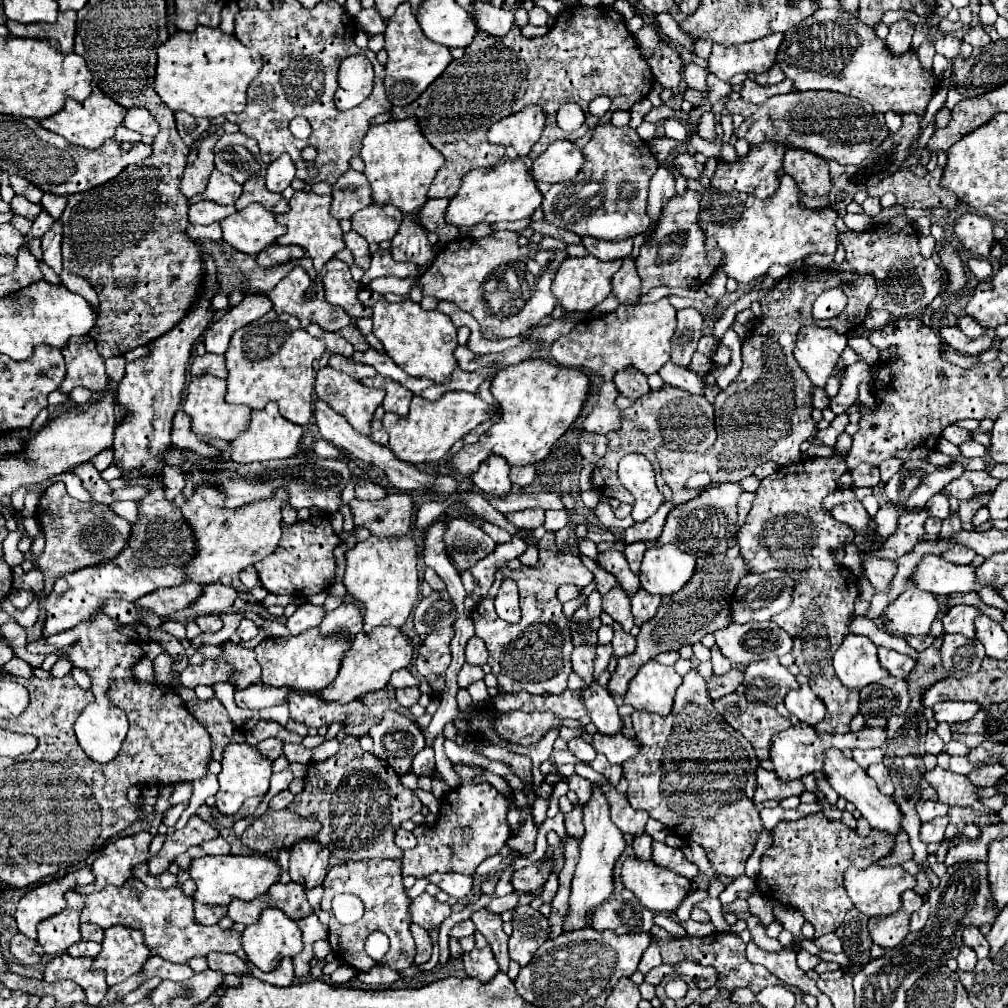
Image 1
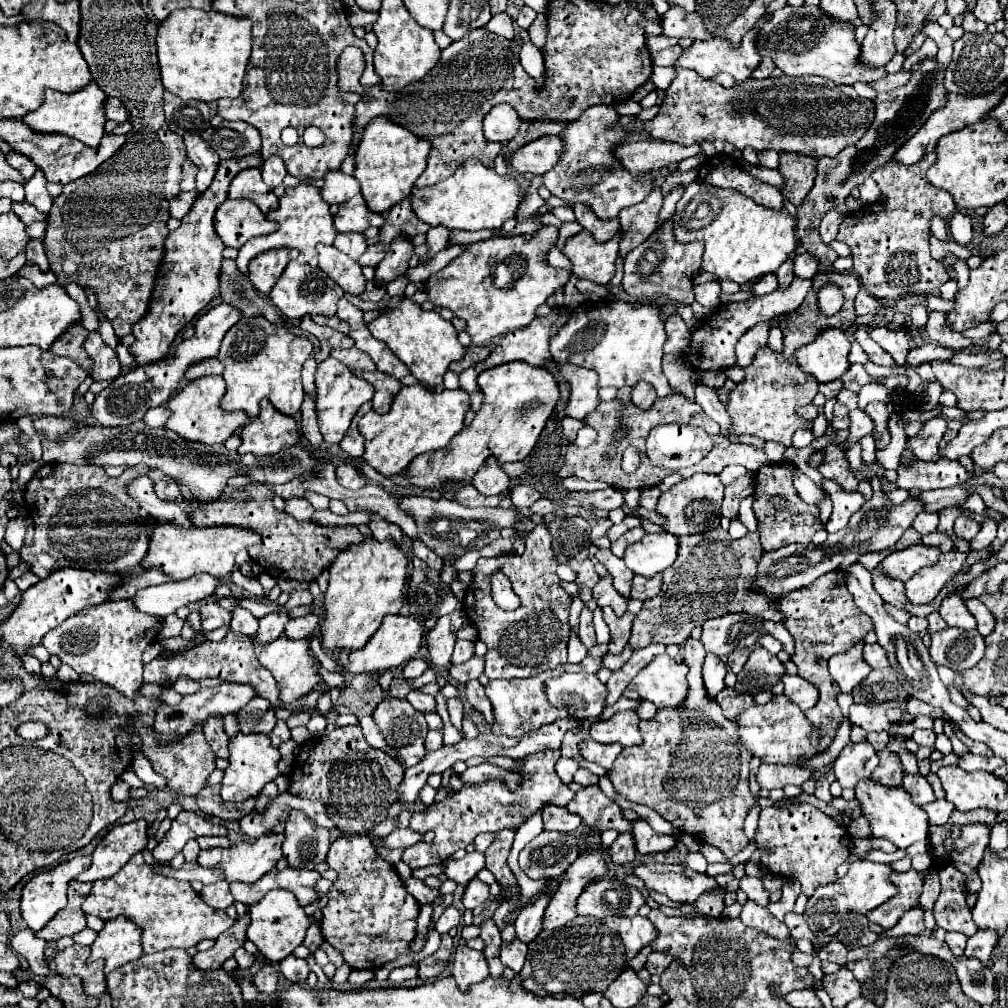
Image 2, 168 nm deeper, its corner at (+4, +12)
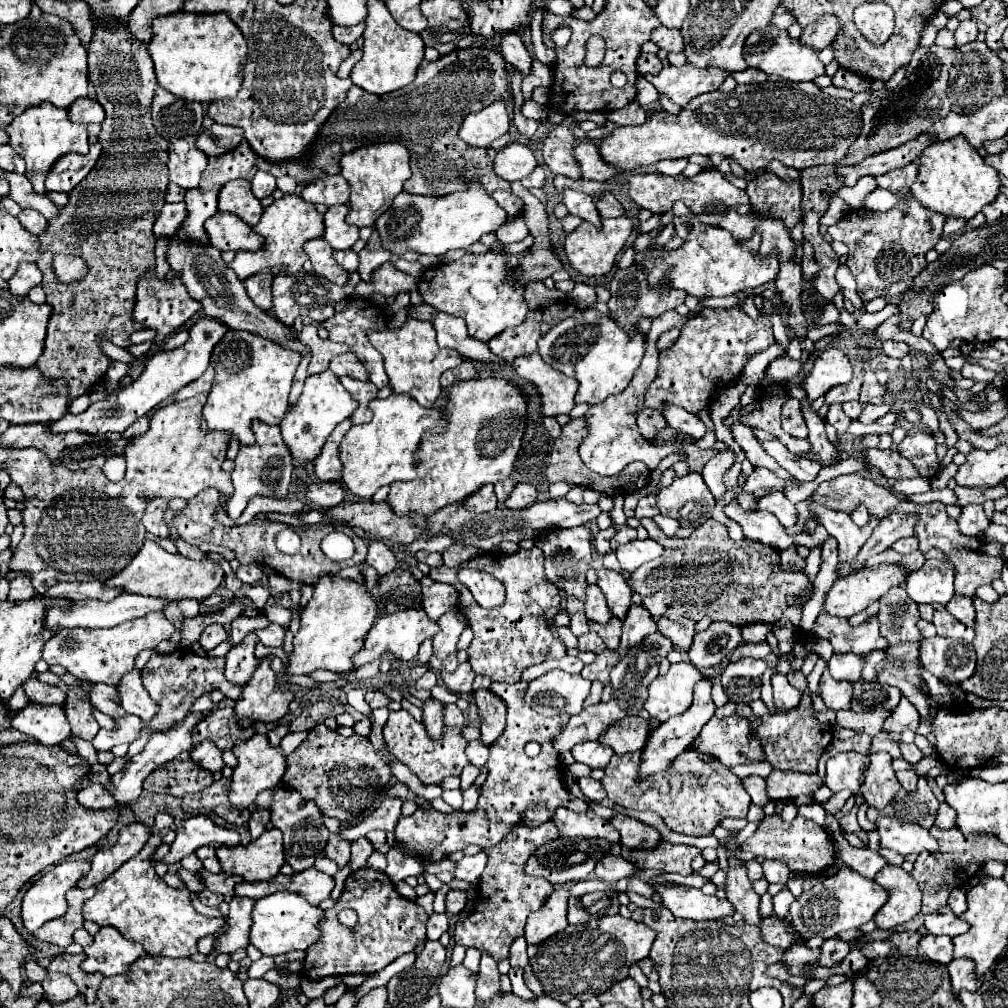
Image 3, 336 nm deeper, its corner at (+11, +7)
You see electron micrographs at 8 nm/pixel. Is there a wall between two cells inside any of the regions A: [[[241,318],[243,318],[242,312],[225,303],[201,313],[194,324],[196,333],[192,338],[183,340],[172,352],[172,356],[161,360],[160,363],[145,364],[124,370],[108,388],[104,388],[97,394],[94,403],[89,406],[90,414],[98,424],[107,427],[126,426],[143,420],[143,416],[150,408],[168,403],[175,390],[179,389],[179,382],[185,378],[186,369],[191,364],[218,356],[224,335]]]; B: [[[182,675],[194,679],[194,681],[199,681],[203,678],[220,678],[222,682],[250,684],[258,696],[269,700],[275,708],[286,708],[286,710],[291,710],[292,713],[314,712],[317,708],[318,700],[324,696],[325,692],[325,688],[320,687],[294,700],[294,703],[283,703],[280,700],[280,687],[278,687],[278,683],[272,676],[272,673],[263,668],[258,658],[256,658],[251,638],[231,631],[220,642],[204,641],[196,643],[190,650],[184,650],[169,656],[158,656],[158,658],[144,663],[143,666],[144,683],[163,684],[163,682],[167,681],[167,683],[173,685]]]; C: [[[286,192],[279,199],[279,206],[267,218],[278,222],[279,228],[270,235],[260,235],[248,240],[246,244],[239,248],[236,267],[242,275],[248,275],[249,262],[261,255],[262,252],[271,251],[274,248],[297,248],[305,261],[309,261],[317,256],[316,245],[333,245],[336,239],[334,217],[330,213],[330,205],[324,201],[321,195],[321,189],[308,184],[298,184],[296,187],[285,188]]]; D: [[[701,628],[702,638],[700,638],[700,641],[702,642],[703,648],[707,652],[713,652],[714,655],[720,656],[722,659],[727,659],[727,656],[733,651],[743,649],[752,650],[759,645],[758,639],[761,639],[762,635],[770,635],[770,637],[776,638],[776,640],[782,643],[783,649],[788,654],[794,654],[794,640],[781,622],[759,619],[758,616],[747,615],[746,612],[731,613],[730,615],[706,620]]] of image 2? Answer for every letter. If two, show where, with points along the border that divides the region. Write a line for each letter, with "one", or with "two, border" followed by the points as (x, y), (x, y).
A: one
B: one
C: one
D: one

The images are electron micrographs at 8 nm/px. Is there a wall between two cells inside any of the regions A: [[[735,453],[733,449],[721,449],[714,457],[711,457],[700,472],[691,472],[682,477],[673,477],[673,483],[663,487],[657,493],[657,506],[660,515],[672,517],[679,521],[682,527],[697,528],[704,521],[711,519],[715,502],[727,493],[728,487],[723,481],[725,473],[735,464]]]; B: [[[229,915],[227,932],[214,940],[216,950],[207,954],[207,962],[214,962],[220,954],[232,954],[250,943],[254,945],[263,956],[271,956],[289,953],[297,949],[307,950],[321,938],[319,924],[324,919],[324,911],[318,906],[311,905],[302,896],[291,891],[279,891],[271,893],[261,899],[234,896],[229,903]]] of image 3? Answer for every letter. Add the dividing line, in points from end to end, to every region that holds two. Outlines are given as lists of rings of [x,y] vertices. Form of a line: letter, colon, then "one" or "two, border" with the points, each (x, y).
A: two, border (700, 472), (704, 483), (715, 500)
B: two, border (256, 900), (251, 912), (251, 926), (248, 937), (250, 942)

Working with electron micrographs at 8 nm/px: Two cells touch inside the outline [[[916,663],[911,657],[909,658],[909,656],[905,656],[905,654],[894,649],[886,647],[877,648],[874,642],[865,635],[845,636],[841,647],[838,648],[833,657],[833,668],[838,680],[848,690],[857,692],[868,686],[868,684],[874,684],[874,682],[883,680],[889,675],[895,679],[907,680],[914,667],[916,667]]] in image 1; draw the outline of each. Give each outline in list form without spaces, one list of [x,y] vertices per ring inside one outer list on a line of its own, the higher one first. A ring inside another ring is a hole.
[[[865,635],[845,636],[841,647],[834,653],[833,668],[838,680],[840,680],[848,690],[857,692],[865,688],[865,686],[868,686],[868,684],[874,684],[874,682],[878,682],[889,676],[887,670],[882,669],[878,661],[877,647],[874,645],[874,642]]]
[[[886,647],[877,648],[877,658],[882,669],[895,679],[907,680],[917,663],[911,657]]]

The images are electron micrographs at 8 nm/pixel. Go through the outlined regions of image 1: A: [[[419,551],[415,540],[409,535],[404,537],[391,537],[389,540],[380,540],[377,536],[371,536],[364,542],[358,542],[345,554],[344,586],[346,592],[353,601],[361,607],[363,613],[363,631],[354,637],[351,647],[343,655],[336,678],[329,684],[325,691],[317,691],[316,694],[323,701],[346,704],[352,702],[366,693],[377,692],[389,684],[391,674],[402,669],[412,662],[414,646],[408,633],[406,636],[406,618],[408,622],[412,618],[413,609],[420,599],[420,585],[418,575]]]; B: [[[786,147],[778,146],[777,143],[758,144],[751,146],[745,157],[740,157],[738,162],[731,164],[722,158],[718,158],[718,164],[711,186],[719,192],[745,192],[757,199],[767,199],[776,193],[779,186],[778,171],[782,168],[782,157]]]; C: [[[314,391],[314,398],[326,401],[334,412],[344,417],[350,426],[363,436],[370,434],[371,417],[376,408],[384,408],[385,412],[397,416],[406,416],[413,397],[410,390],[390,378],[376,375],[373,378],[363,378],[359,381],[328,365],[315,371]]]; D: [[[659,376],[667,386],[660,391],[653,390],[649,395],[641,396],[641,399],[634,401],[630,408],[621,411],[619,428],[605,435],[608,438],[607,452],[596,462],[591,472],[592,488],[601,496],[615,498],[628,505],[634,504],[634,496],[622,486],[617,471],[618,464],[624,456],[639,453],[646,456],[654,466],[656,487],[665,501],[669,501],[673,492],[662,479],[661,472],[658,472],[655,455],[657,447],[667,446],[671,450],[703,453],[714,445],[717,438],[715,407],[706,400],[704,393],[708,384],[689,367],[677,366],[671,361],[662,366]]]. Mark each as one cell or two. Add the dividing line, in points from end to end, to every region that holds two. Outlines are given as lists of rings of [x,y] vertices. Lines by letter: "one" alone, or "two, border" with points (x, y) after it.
A: two, border (405, 628), (402, 626), (381, 625), (376, 626), (368, 634), (363, 630)
B: one
C: two, border (360, 382), (366, 386), (380, 388), (384, 392), (381, 406)
D: two, border (667, 385), (674, 385), (691, 394), (704, 396)

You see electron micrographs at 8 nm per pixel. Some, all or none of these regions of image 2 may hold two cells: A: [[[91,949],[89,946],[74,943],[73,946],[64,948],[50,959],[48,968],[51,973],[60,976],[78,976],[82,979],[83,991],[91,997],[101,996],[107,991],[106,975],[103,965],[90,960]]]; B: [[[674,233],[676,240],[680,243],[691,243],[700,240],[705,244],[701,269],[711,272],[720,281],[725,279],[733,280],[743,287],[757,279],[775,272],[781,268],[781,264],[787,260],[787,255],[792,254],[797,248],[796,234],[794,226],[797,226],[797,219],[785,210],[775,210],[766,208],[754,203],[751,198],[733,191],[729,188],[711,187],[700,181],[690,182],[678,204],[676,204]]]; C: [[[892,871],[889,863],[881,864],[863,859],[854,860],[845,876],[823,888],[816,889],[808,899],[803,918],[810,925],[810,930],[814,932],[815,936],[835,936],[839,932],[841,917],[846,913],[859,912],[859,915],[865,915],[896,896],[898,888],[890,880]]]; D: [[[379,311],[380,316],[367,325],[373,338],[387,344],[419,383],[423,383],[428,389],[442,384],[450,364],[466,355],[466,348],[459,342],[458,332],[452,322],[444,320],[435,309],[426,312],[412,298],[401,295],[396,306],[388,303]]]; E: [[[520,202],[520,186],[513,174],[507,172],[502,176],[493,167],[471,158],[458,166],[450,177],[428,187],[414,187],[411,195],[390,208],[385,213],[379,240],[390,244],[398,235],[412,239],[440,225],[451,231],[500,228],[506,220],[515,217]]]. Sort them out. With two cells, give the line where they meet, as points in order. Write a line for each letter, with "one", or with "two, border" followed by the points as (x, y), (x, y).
A: one
B: one
C: one
D: one
E: two, border (411, 195), (410, 210), (417, 218), (427, 223), (430, 227)

